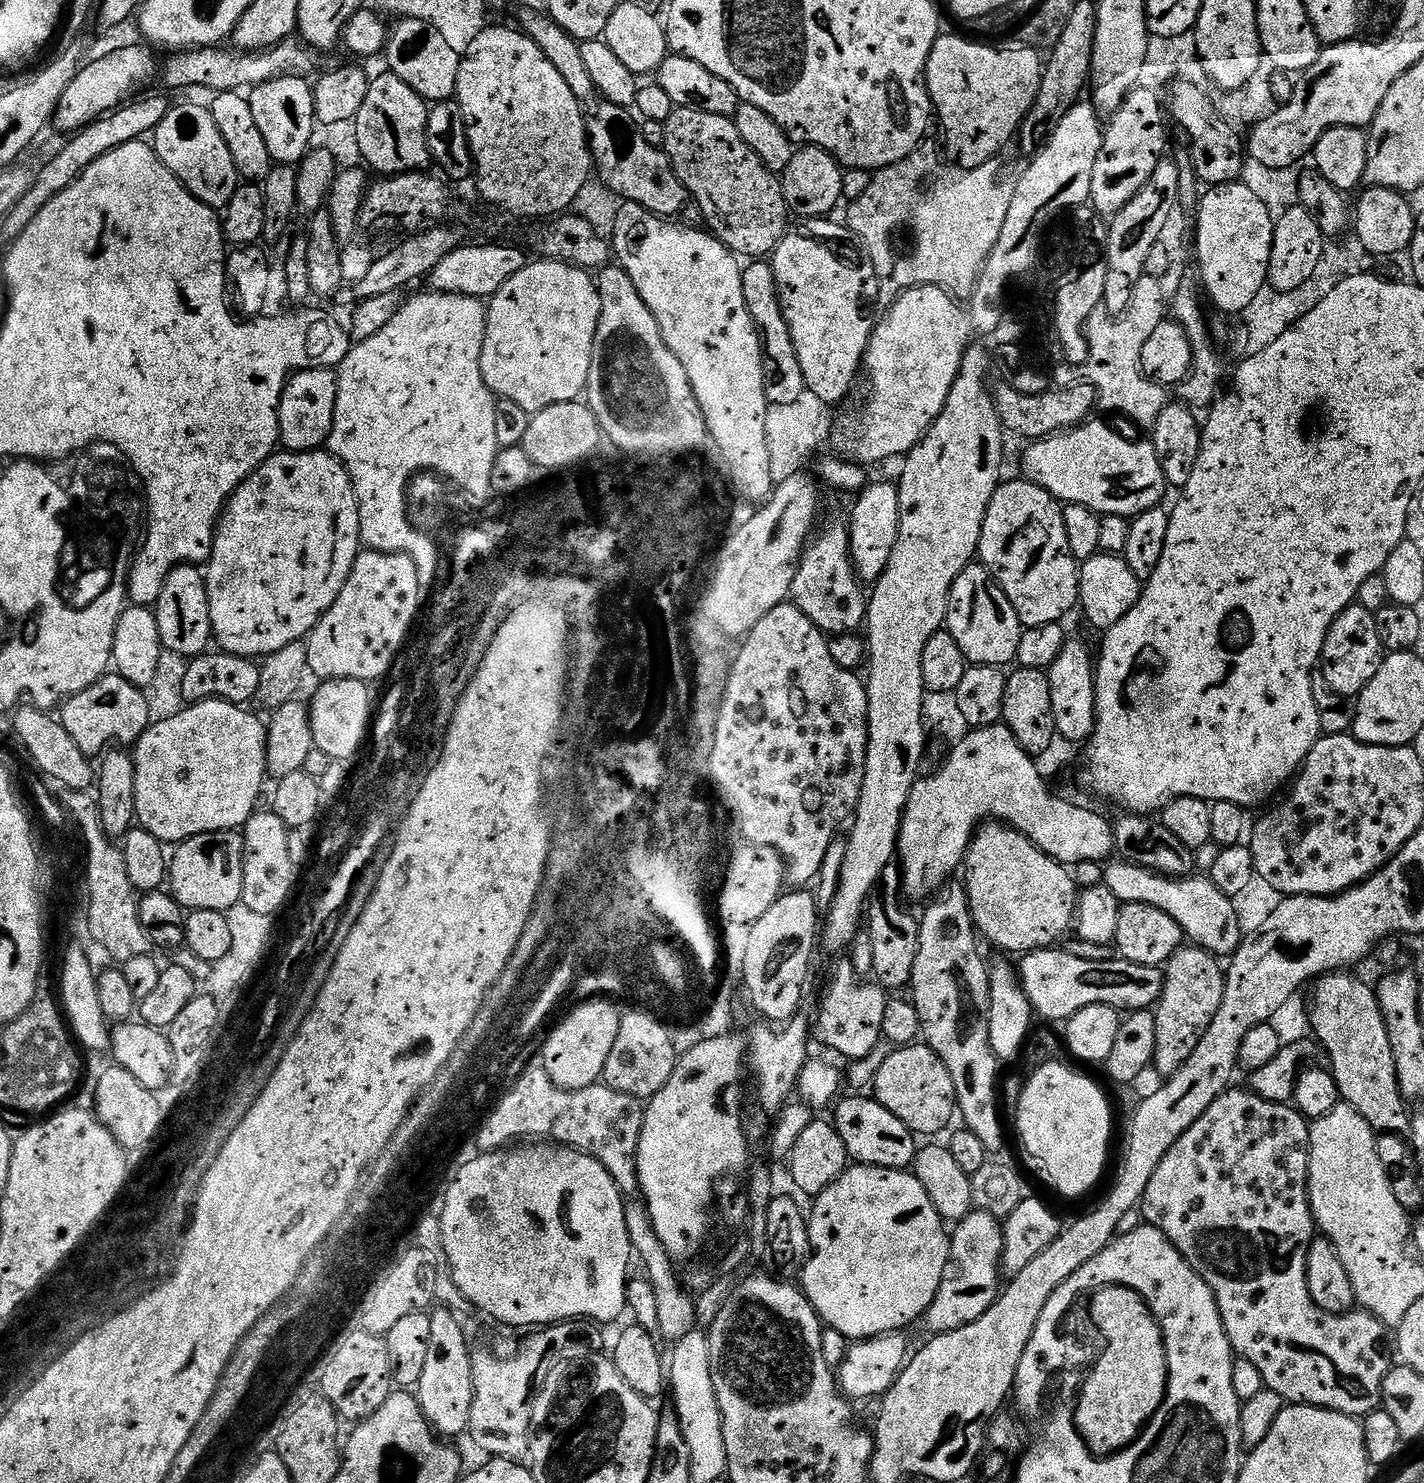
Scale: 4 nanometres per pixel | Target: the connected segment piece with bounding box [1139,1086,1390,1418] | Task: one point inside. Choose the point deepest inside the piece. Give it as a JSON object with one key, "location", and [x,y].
{"location":[1232,1194]}

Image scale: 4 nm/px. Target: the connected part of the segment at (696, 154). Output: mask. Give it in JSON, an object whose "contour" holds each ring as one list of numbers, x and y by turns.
{"contour":[[676,108,670,114,670,118,665,120,664,126,664,152,668,155,668,161,672,163,672,168,676,172,677,178,682,182,682,186,686,186,689,197,700,207,700,212,704,215,707,231,711,232,716,239,720,240,729,250,735,252,737,257,752,256,748,258,768,258,778,246,778,242,788,231,790,227,790,213,788,211,788,203,782,194,782,186,780,185,777,173,767,168,758,158,758,154,754,154,754,150,750,150,750,146,746,146,746,142,742,142,742,138,736,129,735,119,727,116,719,116,718,114,706,114,702,110,690,110,689,108]]}

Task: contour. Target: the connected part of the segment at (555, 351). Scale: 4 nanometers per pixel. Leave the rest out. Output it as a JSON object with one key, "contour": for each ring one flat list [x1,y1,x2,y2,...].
{"contour":[[533,259,487,301,486,338,482,346,482,378,501,400,515,402,530,414,585,395,600,317,596,281,583,268,560,260]]}

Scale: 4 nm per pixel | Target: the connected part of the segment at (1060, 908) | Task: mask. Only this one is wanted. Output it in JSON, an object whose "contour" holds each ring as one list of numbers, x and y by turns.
{"contour":[[985,822,979,825,976,833,972,835,968,852,964,855,963,867,968,868,968,873,962,877,962,883,968,890,972,923,985,941,988,939,994,947,1004,951,1001,953,1027,954,1042,948,1051,948,1059,945,1059,940,1067,932,1073,931,1078,899,1078,884,1073,873,1065,865,1038,850,1038,846,1030,842,1030,838,1026,838,1015,828,999,822]]}

